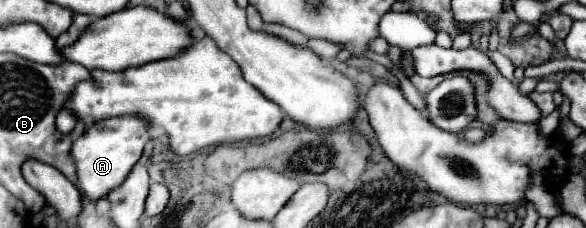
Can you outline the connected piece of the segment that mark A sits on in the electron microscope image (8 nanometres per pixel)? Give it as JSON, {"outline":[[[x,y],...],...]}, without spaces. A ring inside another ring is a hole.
{"outline":[[[135,116],[107,118],[89,126],[83,136],[79,136],[71,146],[71,158],[75,162],[77,188],[81,190],[81,196],[85,200],[97,202],[99,198],[105,198],[111,190],[115,190],[141,158],[147,140],[147,126],[141,118]]]}

